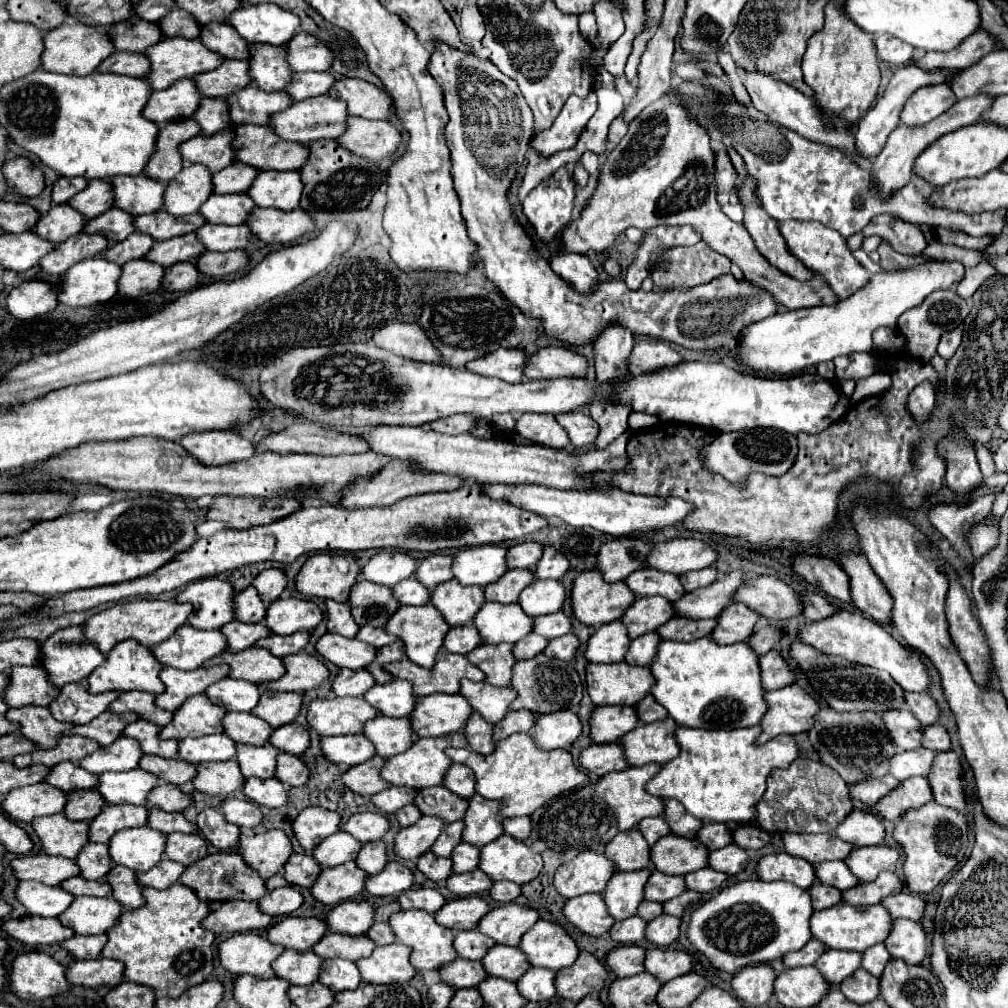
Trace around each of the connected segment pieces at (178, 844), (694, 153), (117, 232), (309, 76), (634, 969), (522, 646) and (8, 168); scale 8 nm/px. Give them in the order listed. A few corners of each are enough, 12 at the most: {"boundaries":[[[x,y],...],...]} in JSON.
{"boundaries":[[[170,833],[166,857],[184,865],[208,855],[198,833]],[[648,105],[600,167],[562,247],[692,225],[786,309],[834,305],[772,267],[716,201],[708,133]],[[112,207],[90,219],[84,233],[100,233],[110,245],[132,235],[134,215]],[[296,73],[286,91],[294,101],[326,95],[338,79],[326,73]],[[620,945],[608,953],[606,965],[616,977],[644,971],[646,949]],[[538,633],[520,639],[516,647],[516,659],[530,659],[546,649],[544,639]],[[30,159],[4,163],[4,175],[22,197],[44,189],[44,173]]]}

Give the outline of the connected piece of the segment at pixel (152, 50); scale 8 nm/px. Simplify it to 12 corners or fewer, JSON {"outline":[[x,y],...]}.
{"outline":[[166,37],[146,55],[152,89],[212,71],[224,57],[200,39]]}

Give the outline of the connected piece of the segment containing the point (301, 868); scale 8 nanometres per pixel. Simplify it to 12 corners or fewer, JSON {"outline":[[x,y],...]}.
{"outline":[[292,855],[284,877],[312,887],[322,867],[312,855]]}

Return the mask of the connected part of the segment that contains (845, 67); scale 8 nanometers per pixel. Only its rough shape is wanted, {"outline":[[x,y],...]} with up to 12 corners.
{"outline":[[826,5],[802,71],[826,115],[852,125],[878,95],[872,35]]}

